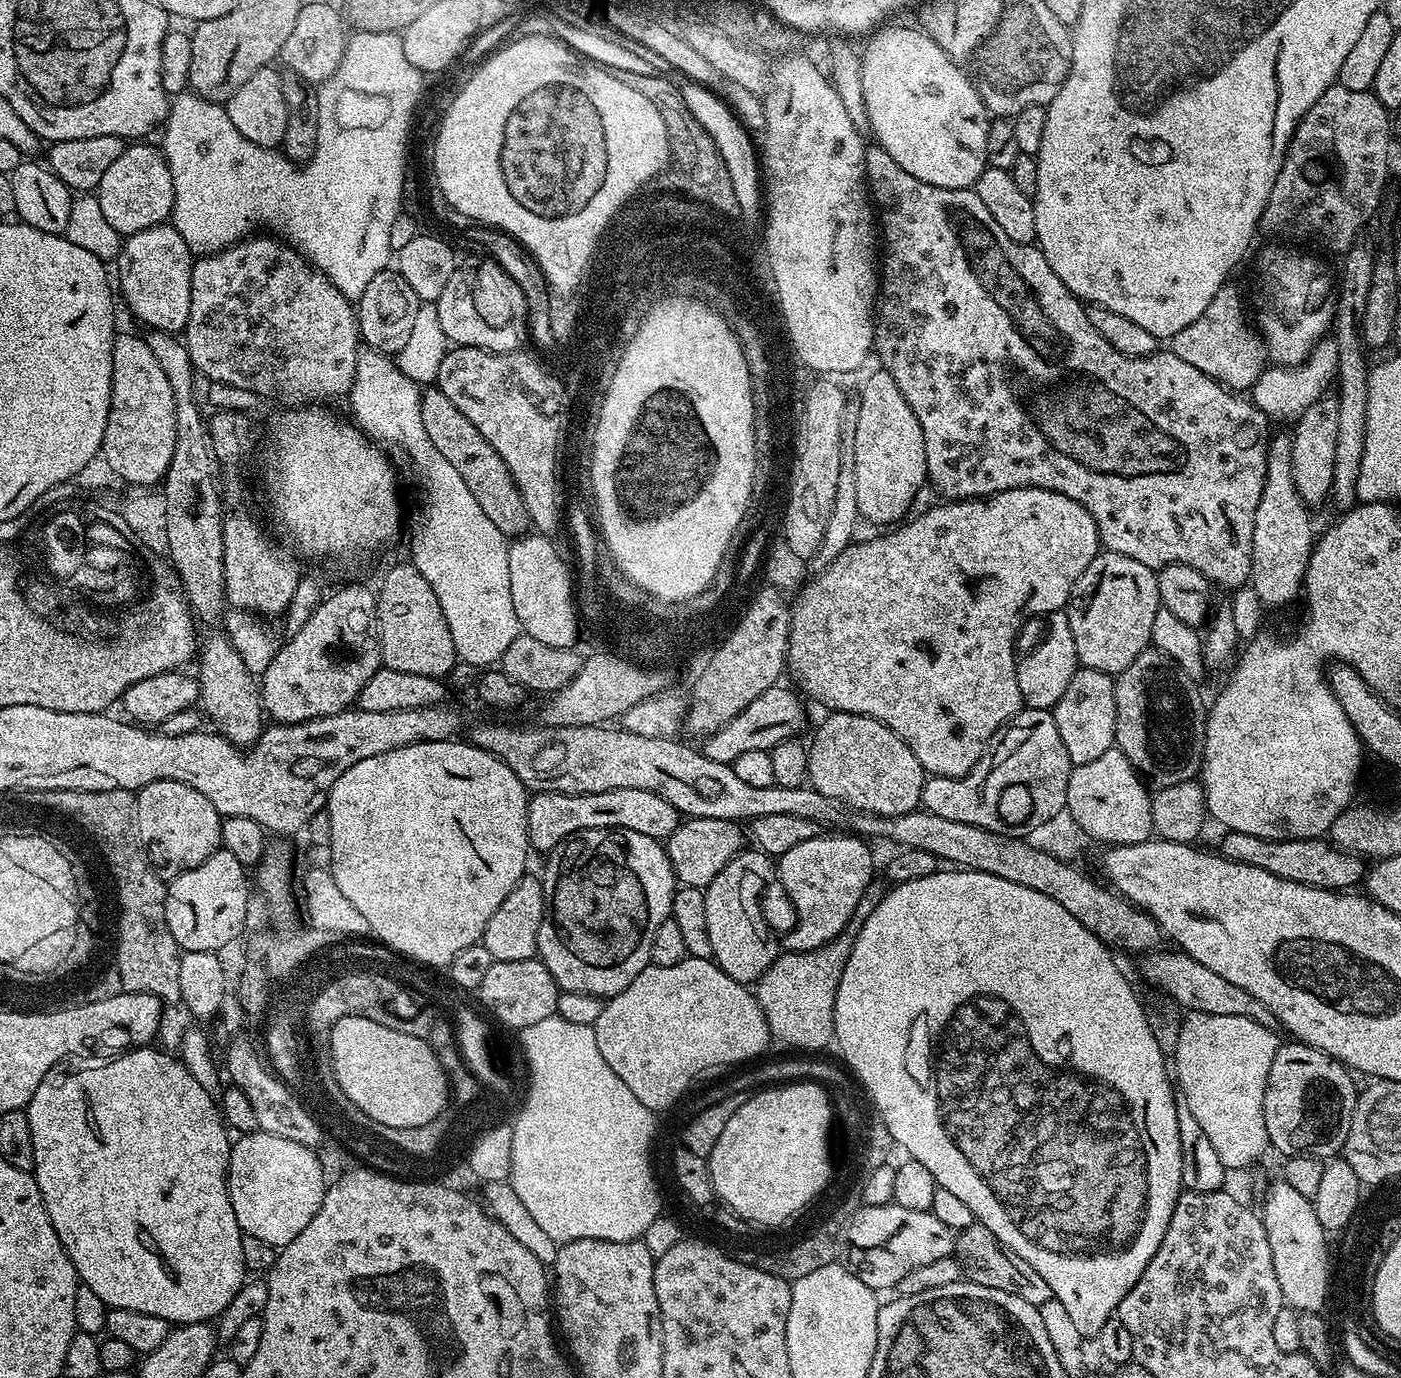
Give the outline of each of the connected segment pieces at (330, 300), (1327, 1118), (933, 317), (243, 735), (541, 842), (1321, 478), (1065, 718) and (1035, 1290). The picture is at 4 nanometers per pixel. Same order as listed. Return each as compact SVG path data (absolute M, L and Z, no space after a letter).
M252 234L245 239L237 240L231 248L223 248L221 252L210 252L201 255L192 265L192 277L190 278L190 318L184 327L182 339L184 345L188 348L190 362L192 363L193 368L196 369L201 377L209 376L209 378L216 384L229 384L230 387L241 388L244 392L253 392L254 395L261 396L264 400L277 400L280 404L288 404L284 406L320 406L325 402L332 402L328 400L338 399L339 396L342 396L342 398L347 397L352 388L352 384L355 382L355 362L362 349L360 330L356 319L356 308L354 307L353 301L350 301L347 297L343 296L338 290L338 286L334 286L334 282L330 282L330 278L326 278L324 272L320 271L319 268L315 268L315 266L313 266L305 257L301 256L291 244L285 242L283 239L277 238L275 235L272 235L273 237L256 235L260 234Z
M1281 1043L1274 1054L1264 1091L1268 1143L1289 1156L1332 1158L1343 1149L1354 1114L1358 1084L1340 1061L1308 1044Z
M868 146L864 149L864 174L868 191L870 193L871 203L878 213L878 232L882 237L882 279L878 284L878 307L874 312L874 352L880 355L883 371L888 372L898 382L898 390L902 390L902 398L910 402L910 410L914 410L914 418L922 426L922 438L926 446L926 466L928 467L927 483L933 484L941 492L945 501L953 500L979 500L985 496L993 496L996 492L1005 492L1006 490L1018 490L1019 488L1045 488L1051 492L1061 492L1066 494L1066 498L1074 498L1081 506L1094 518L1096 529L1100 535L1100 543L1109 552L1117 552L1126 558L1134 558L1134 562L1142 562L1142 566L1153 570L1159 570L1170 566L1171 564L1185 564L1194 566L1198 574L1202 574L1208 579L1209 584L1217 589L1230 588L1237 590L1245 587L1249 583L1252 574L1252 539L1254 538L1254 514L1258 510L1258 502L1262 498L1262 486L1266 482L1266 466L1268 465L1268 450L1270 447L1270 435L1268 436L1268 424L1270 417L1262 410L1258 410L1251 399L1242 397L1235 391L1229 390L1223 384L1219 384L1214 378L1202 374L1202 370L1190 366L1190 362L1182 362L1170 350L1157 350L1151 356L1128 357L1126 354L1119 353L1118 350L1110 346L1110 342L1103 337L1095 328L1090 316L1084 313L1085 305L1073 296L1070 290L1050 270L1050 262L1040 253L1039 247L1035 243L1019 244L1010 238L1006 238L1006 230L990 218L990 210L986 210L986 205L982 198L972 188L939 188L930 186L914 174L906 174L890 154L879 146Z
M219 627L212 628L208 633L203 633L198 644L200 660L200 685L199 703L206 713L207 719L212 720L215 731L237 746L251 746L256 743L260 733L266 727L266 713L262 707L260 684L253 673L246 670L238 650L228 640Z
M606 790L602 794L562 794L561 792L538 792L528 802L528 843L543 854L563 844L565 840L586 831L588 828L625 828L638 830L638 834L646 834L650 838L664 842L682 822L681 813L677 812L666 798L658 798L658 794L650 794L650 790Z
M1327 394L1315 400L1295 421L1294 440L1290 442L1291 478L1298 495L1308 506L1326 500L1330 494L1338 432L1338 408L1337 395Z
M1079 667L1070 678L1070 686L1066 686L1066 694L1058 698L1055 708L1051 709L1054 722L1058 726L1058 735L1062 738L1062 746L1066 746L1066 754L1070 754L1073 765L1094 762L1101 754L1106 754L1116 743L1116 682L1109 673L1093 668Z
M973 1222L957 1235L954 1260L963 1279L969 1280L972 1284L1014 1294L1037 1306L1053 1297L1050 1286L1046 1286L1046 1278L1042 1278L1042 1274L1038 1274L1038 1270L1034 1270L1034 1266L1030 1266L1026 1258L1014 1254L1014 1250L1007 1248L994 1233L986 1230L986 1226L982 1223Z

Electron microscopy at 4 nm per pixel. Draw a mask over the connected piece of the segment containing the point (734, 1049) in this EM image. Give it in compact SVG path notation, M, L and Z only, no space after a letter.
M688 956L674 966L658 966L649 963L648 967L643 968L636 975L634 982L630 982L630 986L626 986L626 990L622 990L617 996L611 997L603 1005L594 1027L598 1050L602 1050L602 1058L606 1058L610 1070L614 1070L614 1074L618 1074L618 1078L622 1078L622 1082L626 1082L626 1086L630 1086L630 1094L634 1094L634 1098L638 1098L638 1102L642 1102L642 1106L653 1110L668 1108L671 1104L678 1103L680 1095L691 1086L692 1079L699 1072L704 1072L707 1068L716 1068L719 1064L740 1064L743 1060L752 1060L755 1056L762 1055L768 1048L768 1042L770 1043L766 1014L763 1013L763 1008L757 997L745 985L738 983L734 978L730 978L730 974L723 972L717 966L715 960L703 960L693 956Z

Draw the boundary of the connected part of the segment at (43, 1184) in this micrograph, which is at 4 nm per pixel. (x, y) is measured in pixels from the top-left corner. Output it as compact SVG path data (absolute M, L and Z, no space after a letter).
M156 1046L134 1048L117 1055L113 1064L100 1064L97 1068L84 1068L81 1072L53 1070L45 1074L38 1090L27 1106L30 1122L30 1138L34 1146L31 1171L36 1177L38 1190L44 1196L44 1205L50 1222L58 1234L72 1265L76 1268L79 1283L94 1290L98 1298L109 1308L138 1310L142 1314L154 1314L167 1320L169 1325L202 1324L219 1317L230 1306L234 1294L246 1282L246 1269L242 1258L242 1233L238 1218L234 1218L234 1206L228 1193L229 1129L214 1096L198 1084L190 1070L175 1055L167 1056Z

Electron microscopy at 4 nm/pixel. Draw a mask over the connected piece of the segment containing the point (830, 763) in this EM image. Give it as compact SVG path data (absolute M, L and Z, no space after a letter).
M832 712L817 726L808 744L808 784L852 812L901 816L917 811L925 779L914 750L894 730L869 716Z

